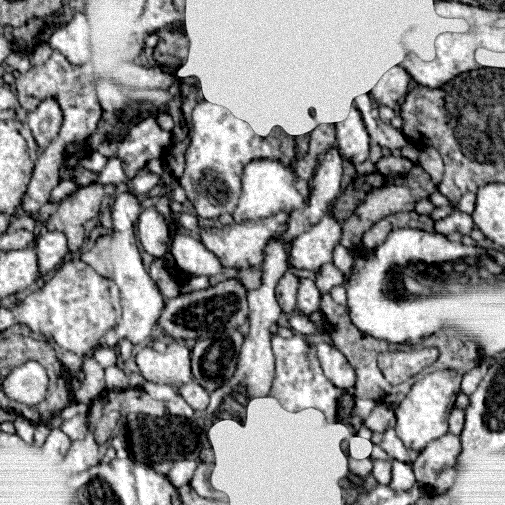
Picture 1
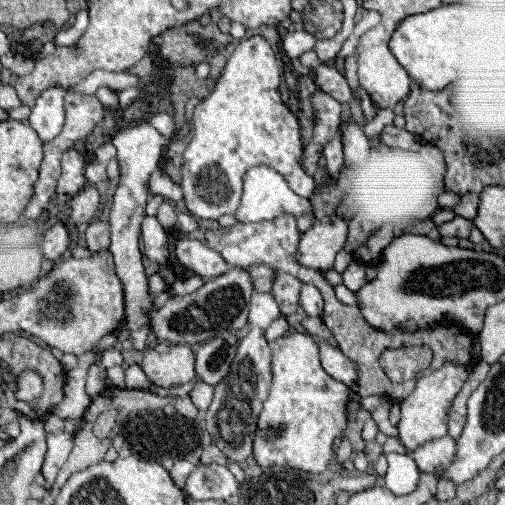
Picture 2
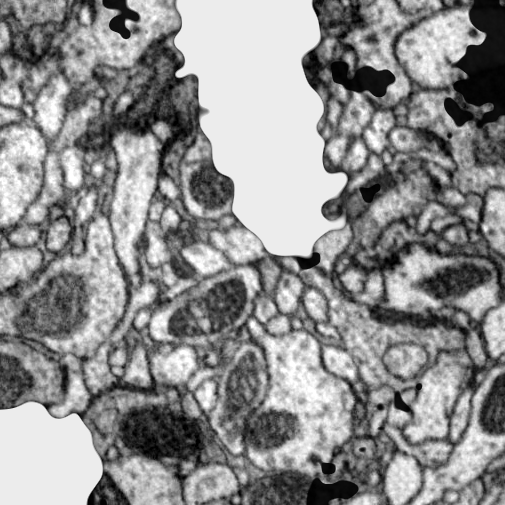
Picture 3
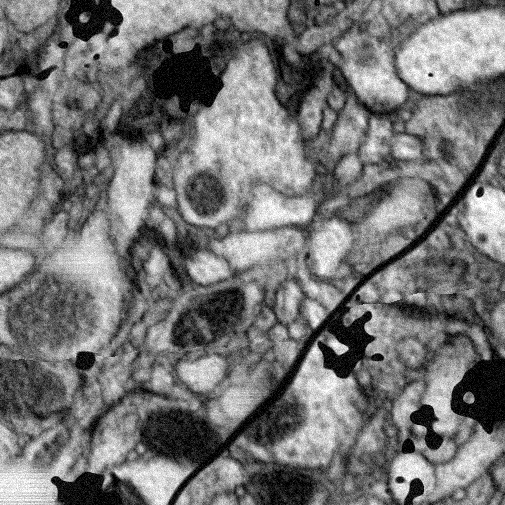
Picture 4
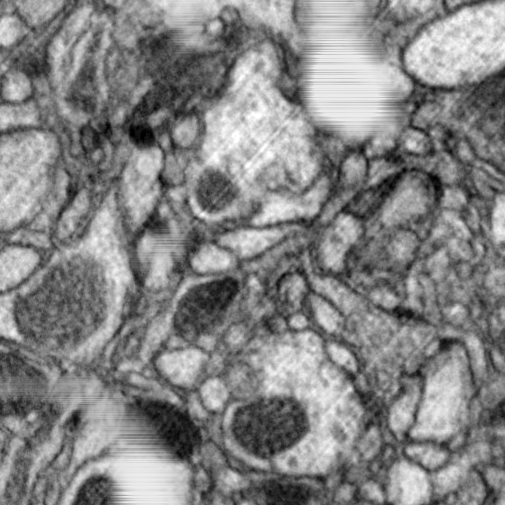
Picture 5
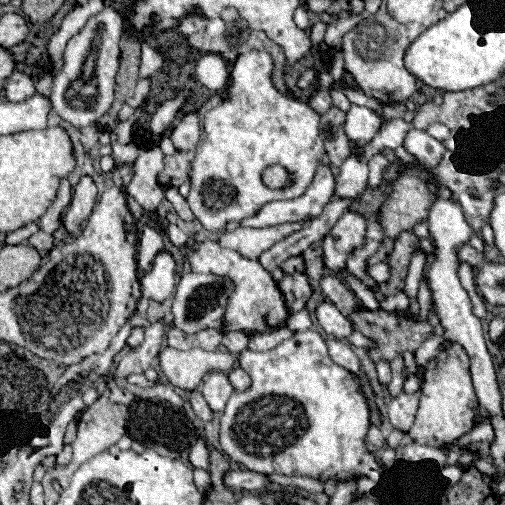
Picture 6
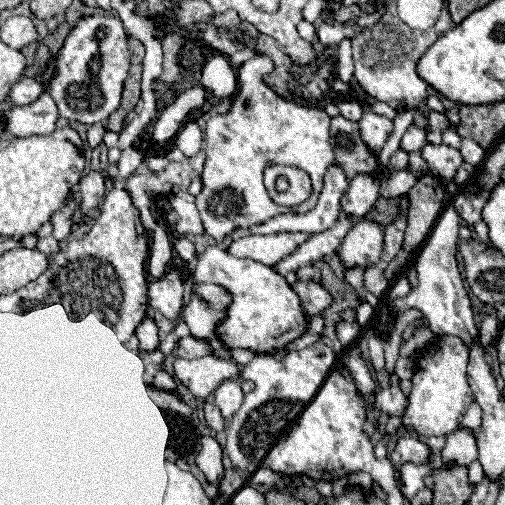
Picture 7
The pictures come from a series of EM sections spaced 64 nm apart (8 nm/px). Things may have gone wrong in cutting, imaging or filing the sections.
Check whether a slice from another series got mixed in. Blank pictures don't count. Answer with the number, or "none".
none

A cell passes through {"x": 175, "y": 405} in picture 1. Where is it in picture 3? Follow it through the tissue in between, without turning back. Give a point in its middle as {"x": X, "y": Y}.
{"x": 190, "y": 404}

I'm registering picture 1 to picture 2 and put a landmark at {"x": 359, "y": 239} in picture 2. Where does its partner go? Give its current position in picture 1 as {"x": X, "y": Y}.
{"x": 359, "y": 239}

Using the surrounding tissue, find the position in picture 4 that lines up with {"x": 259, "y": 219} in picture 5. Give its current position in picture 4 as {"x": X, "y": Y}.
{"x": 254, "y": 225}

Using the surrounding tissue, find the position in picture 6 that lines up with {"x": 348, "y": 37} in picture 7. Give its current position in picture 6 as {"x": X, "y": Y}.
{"x": 340, "y": 30}

